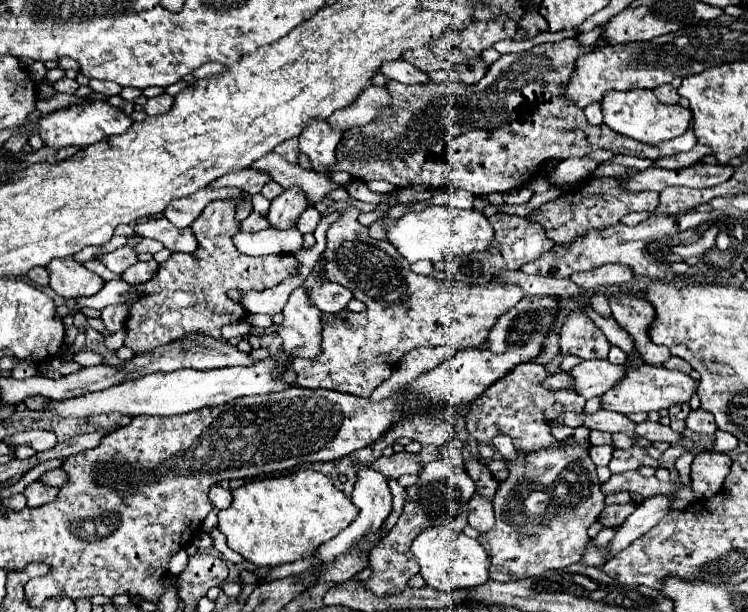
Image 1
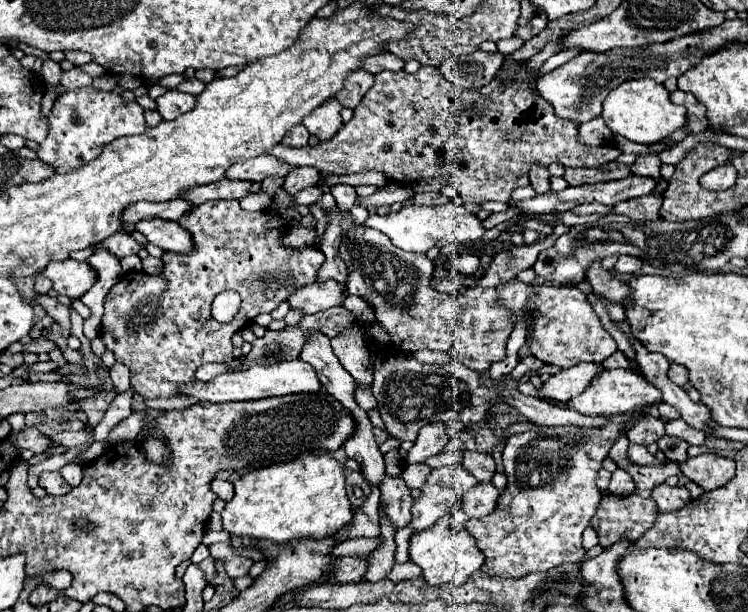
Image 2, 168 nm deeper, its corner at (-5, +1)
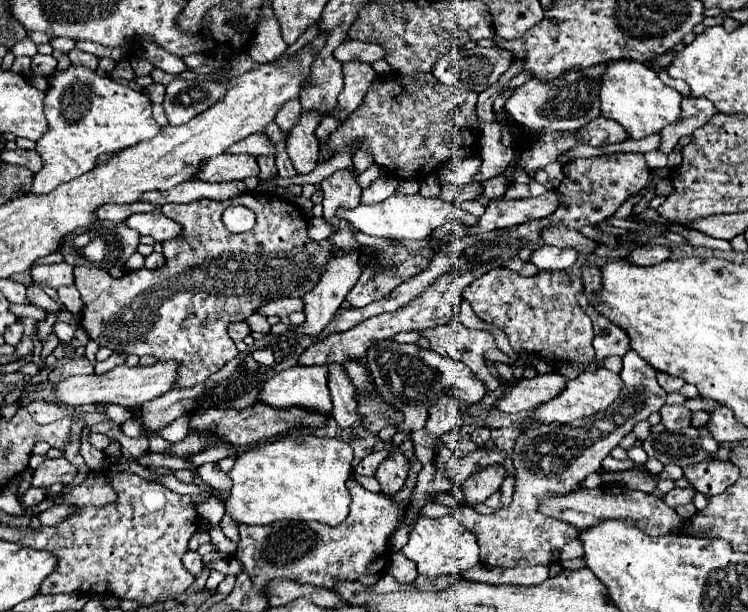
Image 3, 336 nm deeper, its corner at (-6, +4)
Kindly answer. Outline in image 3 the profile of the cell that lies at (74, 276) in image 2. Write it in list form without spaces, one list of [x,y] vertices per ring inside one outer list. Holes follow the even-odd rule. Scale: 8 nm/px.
[[[55,263],[55,265],[37,265],[31,269],[31,277],[37,285],[49,285],[53,289],[59,289],[61,285],[73,285],[73,267],[67,263]]]

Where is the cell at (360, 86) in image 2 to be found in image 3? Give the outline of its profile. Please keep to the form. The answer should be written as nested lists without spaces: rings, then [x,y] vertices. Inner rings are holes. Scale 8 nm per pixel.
[[[349,61],[343,65],[343,79],[345,87],[337,97],[337,107],[329,111],[331,117],[335,117],[339,123],[343,123],[363,101],[367,95],[367,89],[375,81],[377,73],[369,63],[363,61]]]

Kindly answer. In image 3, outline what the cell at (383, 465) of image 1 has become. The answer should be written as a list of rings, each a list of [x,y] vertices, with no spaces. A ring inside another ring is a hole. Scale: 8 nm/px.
[[[441,393],[439,401],[429,407],[425,429],[429,431],[431,437],[439,439],[443,433],[461,425],[461,421],[463,421],[463,415],[459,411],[459,399],[451,393]]]

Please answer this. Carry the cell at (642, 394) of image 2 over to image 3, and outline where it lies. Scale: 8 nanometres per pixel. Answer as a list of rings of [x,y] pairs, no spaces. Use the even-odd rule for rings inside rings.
[[[599,367],[595,373],[583,373],[577,379],[569,381],[565,385],[565,389],[557,397],[553,397],[551,401],[539,405],[537,411],[529,419],[525,419],[523,423],[517,425],[517,429],[527,431],[527,429],[539,427],[539,425],[549,425],[553,421],[561,423],[561,425],[567,425],[567,423],[571,423],[575,419],[583,419],[587,415],[593,415],[597,411],[607,409],[615,401],[615,397],[619,397],[619,375],[605,369],[605,367]]]

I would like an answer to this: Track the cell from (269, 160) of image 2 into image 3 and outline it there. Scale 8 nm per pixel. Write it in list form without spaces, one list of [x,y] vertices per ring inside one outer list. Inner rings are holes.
[[[219,155],[203,161],[199,165],[199,173],[195,173],[195,179],[209,181],[209,183],[221,183],[221,181],[239,181],[245,177],[257,177],[259,165],[255,157],[251,155]]]

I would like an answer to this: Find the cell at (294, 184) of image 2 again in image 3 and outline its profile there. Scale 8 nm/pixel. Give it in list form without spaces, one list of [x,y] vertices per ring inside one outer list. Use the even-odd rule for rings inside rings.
[[[303,111],[297,125],[291,127],[291,133],[287,135],[287,153],[299,175],[313,171],[319,161],[319,141],[315,137],[319,121],[319,111]]]

